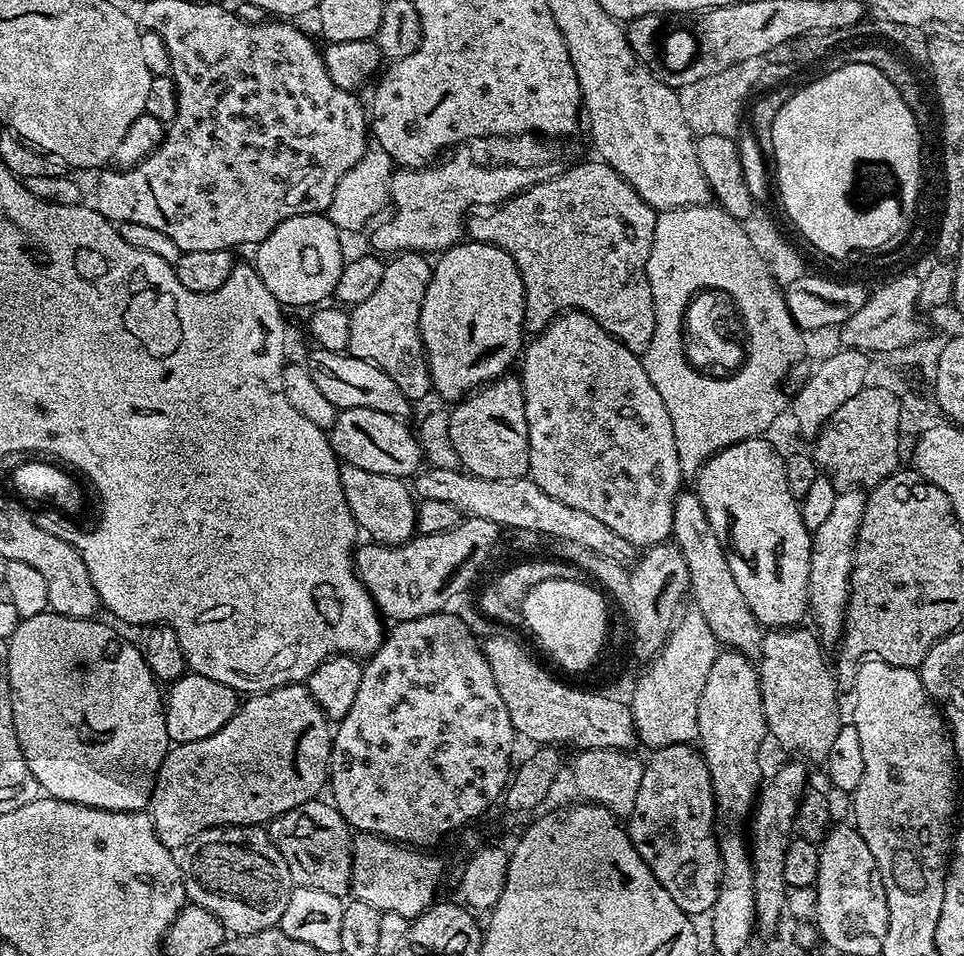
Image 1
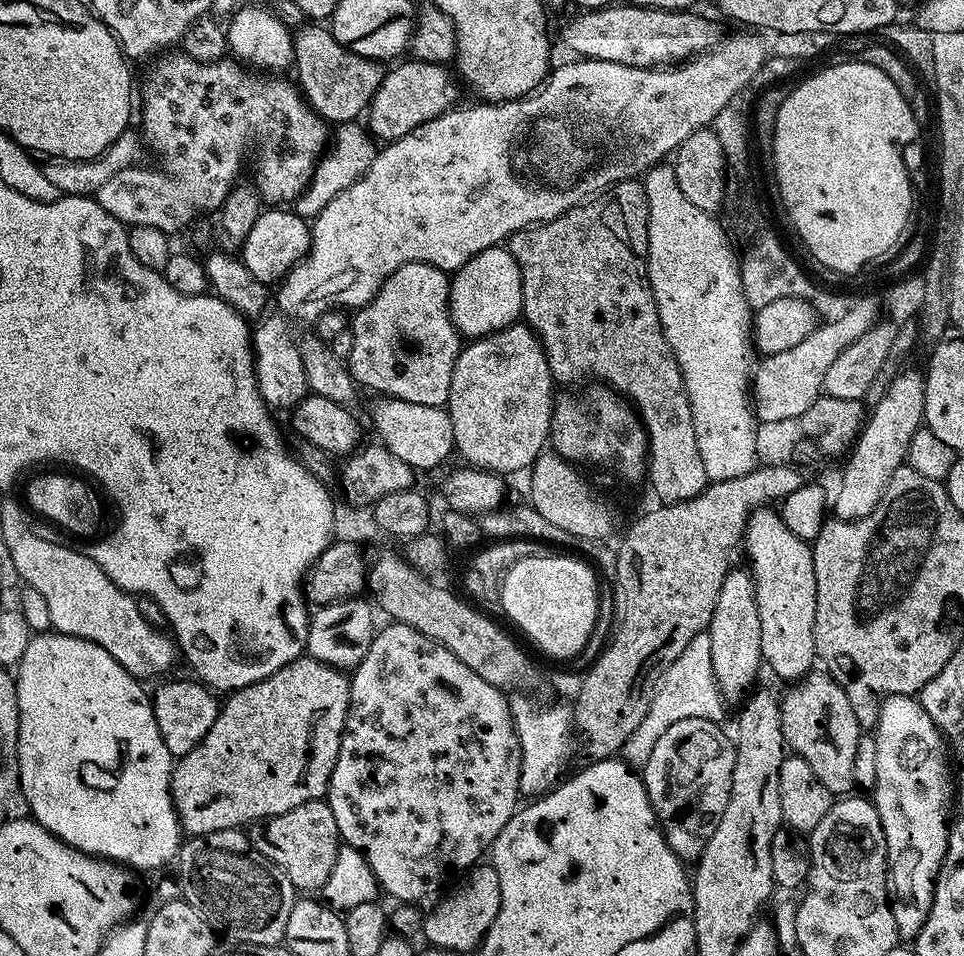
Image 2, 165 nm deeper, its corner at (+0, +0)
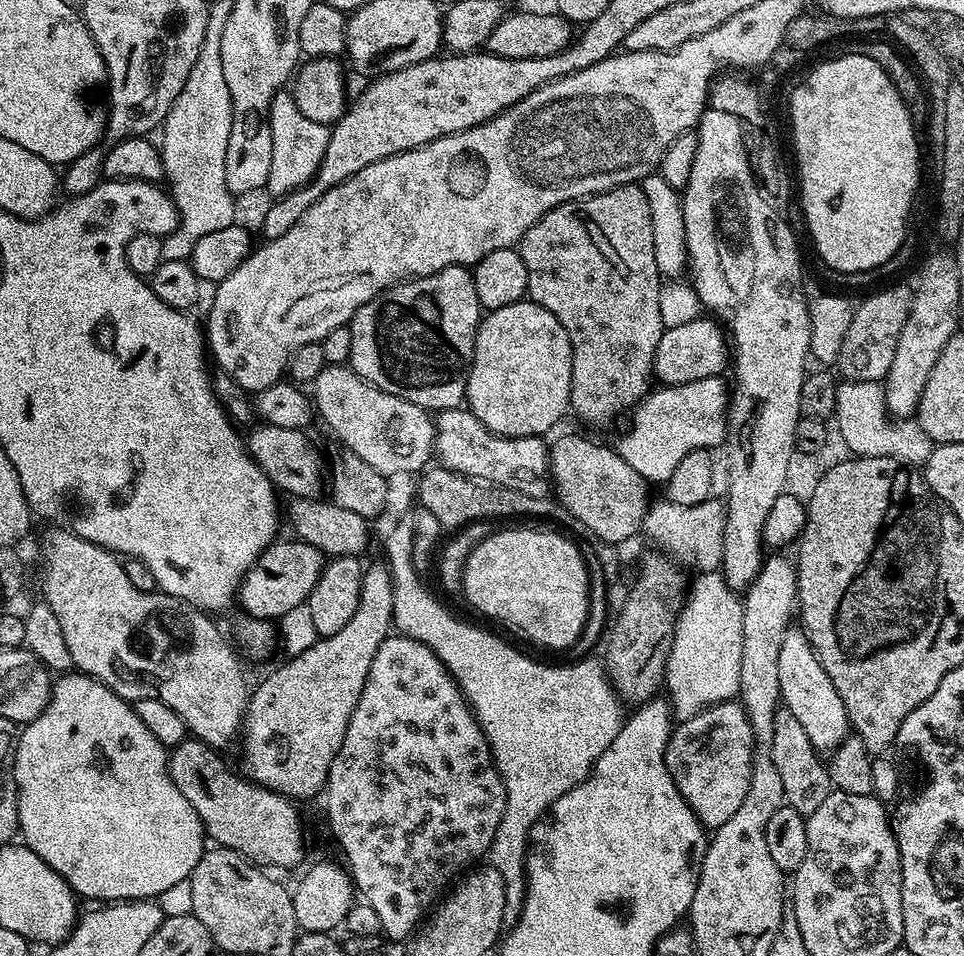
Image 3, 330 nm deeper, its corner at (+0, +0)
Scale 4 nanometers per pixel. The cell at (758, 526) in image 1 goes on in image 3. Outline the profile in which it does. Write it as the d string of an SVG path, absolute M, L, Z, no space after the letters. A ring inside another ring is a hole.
M789 627L788 633L782 638L782 650L778 654L778 686L783 707L798 718L798 723L806 729L810 742L821 754L831 753L847 736L850 725L846 706L842 706L842 698L838 698L838 690L834 690L834 682L822 670L822 662L814 654L803 628Z

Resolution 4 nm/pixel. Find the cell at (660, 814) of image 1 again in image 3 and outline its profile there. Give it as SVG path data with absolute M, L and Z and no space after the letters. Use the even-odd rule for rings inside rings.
M728 700L725 704L713 704L706 711L673 727L668 744L664 747L666 770L670 770L670 778L674 778L674 786L678 786L682 798L686 798L690 810L694 810L694 814L705 829L721 828L738 811L738 806L742 806L742 801L746 798L746 790L750 790L753 751L750 722L746 718L744 707L736 700Z

